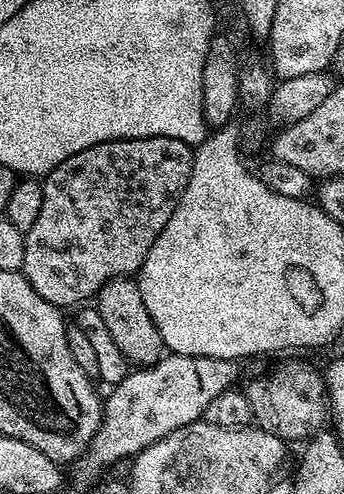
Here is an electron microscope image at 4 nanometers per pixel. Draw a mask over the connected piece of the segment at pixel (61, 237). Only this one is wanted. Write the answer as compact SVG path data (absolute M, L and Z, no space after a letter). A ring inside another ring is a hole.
M145 137L96 143L60 163L42 181L44 203L40 215L26 235L24 263L20 272L48 303L59 307L81 306L93 298L114 277L130 277L142 268L160 231L172 219L184 187L192 175L194 149L180 139Z

